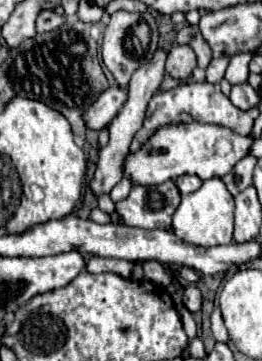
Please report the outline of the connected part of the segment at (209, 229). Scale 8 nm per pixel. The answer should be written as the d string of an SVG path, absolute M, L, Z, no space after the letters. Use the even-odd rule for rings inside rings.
M219 177L203 181L203 185L185 195L173 213L173 233L187 243L199 247L227 245L233 241L233 195L227 191L225 183Z

